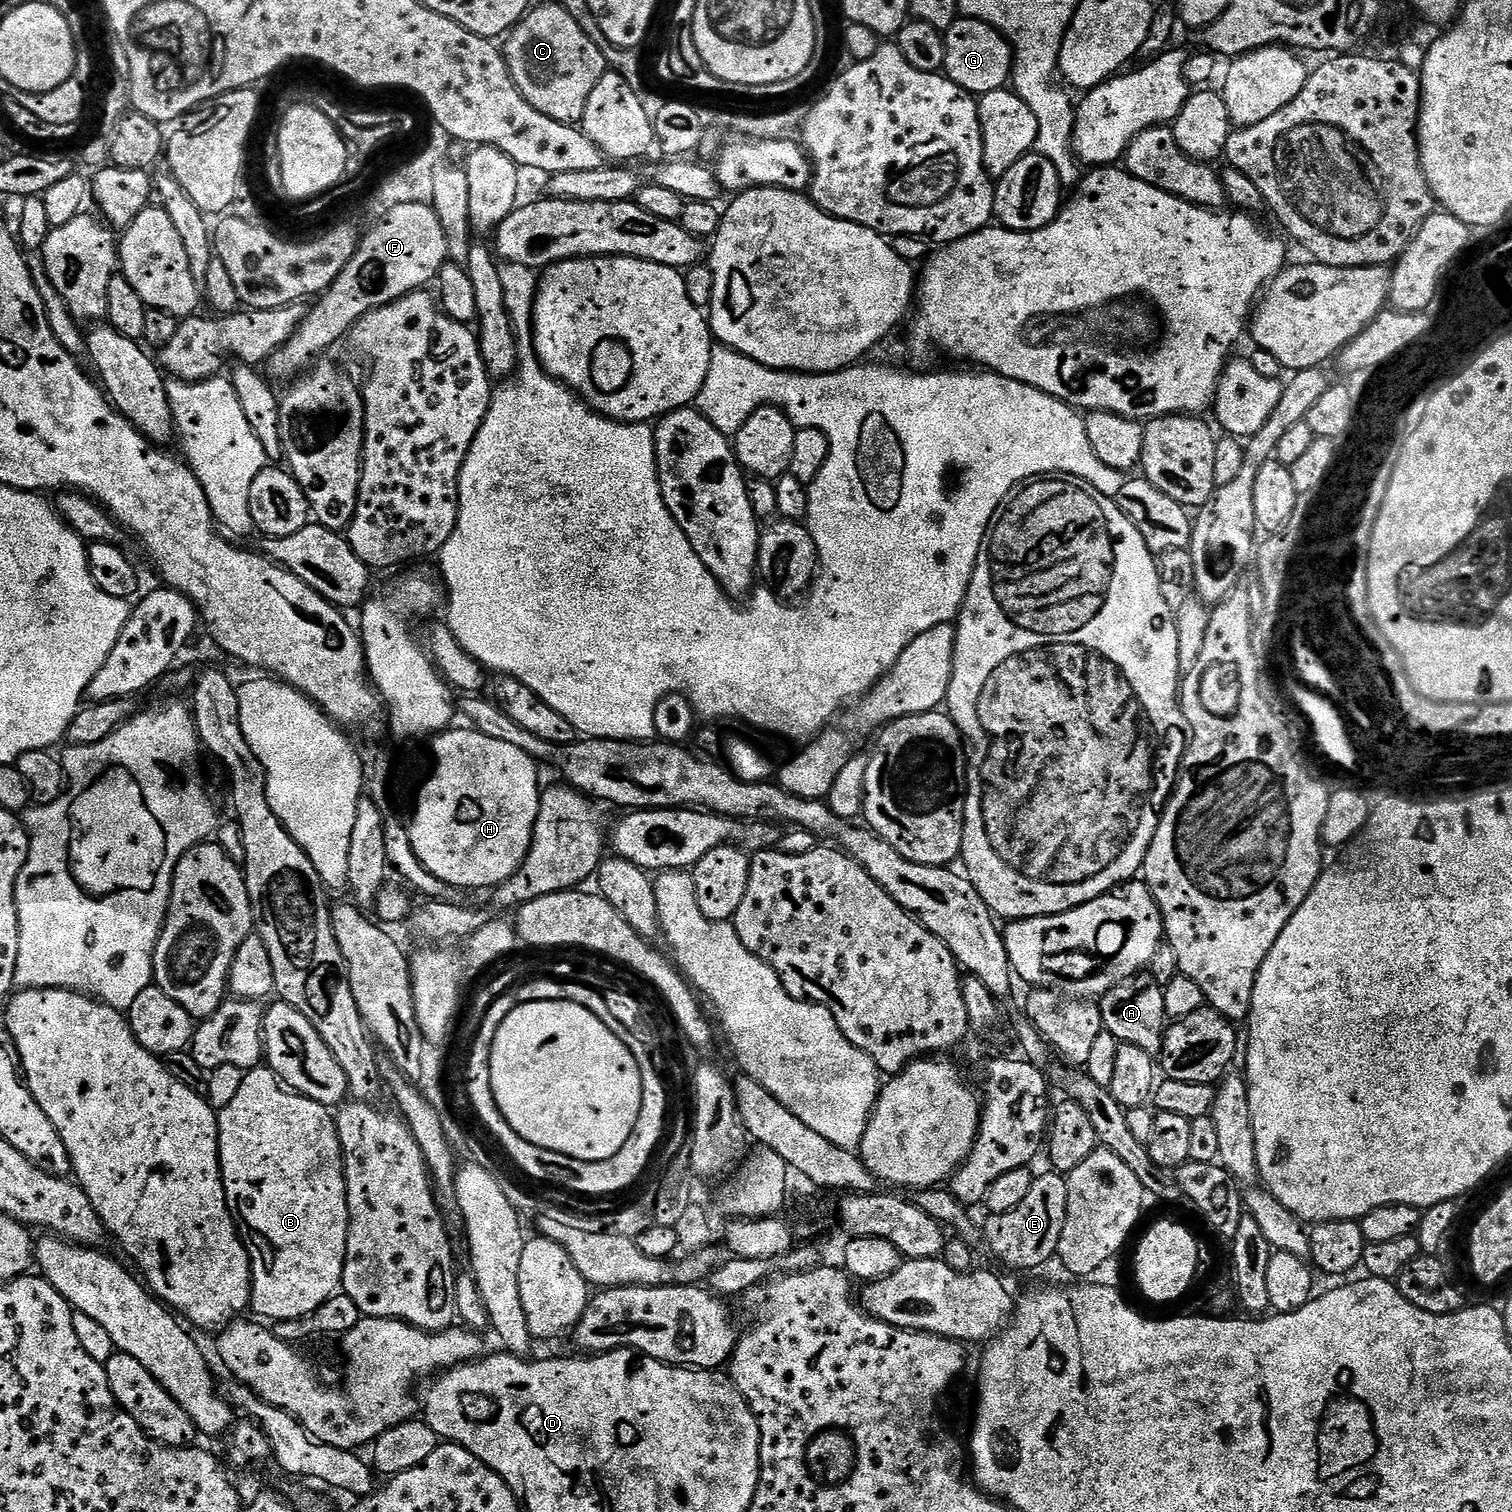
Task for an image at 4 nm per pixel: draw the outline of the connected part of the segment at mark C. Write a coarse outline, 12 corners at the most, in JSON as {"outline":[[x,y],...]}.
{"outline":[[559,2],[507,33],[522,98],[576,126],[608,63]]}

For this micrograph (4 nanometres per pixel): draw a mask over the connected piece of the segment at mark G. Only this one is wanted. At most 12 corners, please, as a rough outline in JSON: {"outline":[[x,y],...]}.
{"outline":[[961,18],[944,33],[944,72],[979,98],[1012,78],[1012,45]]}

